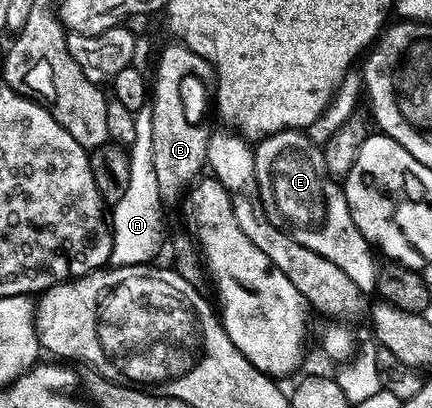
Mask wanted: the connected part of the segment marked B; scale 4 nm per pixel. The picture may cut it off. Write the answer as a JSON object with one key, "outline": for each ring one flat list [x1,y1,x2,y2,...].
{"outline":[[181,45,166,48,158,59,158,76,152,79,152,144,159,191,167,204,174,203,182,190,189,188,203,174,207,166,207,132,202,132,196,124,190,123,191,116,186,109,182,79,193,71,207,70,208,64,192,49]]}

